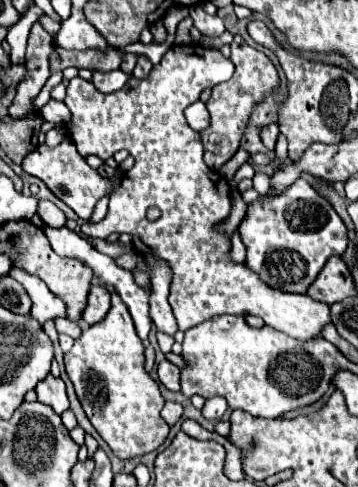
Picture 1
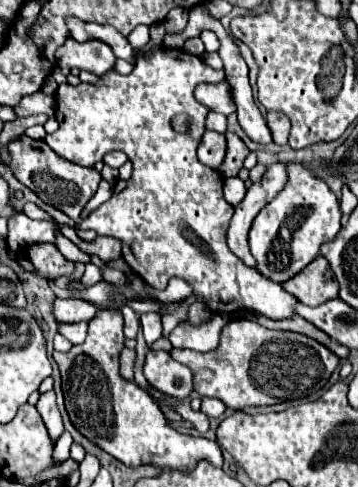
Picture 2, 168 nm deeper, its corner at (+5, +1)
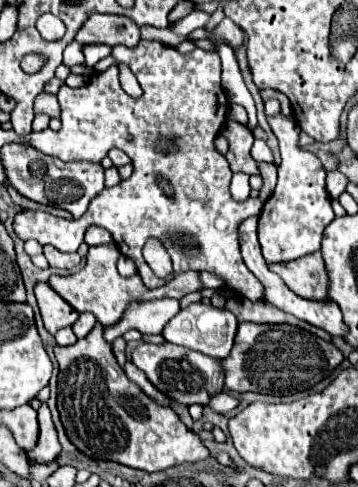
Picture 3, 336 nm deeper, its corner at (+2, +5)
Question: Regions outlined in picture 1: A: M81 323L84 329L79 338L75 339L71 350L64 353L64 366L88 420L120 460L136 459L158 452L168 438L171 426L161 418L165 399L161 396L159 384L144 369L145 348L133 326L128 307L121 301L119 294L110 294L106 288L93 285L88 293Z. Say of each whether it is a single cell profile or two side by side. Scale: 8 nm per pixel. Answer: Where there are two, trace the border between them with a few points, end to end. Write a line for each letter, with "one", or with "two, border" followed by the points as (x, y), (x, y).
A: two, border (111, 294), (110, 307), (106, 313), (95, 323), (84, 326)

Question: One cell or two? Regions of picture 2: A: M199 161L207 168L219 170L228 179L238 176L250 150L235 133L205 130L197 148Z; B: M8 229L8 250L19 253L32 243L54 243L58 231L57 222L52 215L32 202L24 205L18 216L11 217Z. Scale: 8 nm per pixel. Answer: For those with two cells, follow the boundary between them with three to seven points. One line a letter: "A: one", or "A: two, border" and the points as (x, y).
A: two, border (224, 133), (226, 149), (224, 158), (217, 167), (218, 169)
B: two, border (21, 212), (33, 219), (50, 220), (56, 225)

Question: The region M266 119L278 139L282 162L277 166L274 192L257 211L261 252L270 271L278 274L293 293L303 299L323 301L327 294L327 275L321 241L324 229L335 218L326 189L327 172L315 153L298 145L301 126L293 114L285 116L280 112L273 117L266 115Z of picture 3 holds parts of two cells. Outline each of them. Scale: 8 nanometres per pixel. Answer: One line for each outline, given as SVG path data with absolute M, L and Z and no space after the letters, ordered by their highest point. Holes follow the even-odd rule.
M280 112L273 117L266 115L266 119L278 139L282 162L277 166L274 192L264 202L262 209L257 211L257 236L267 264L284 263L321 252L324 229L335 216L326 189L326 169L315 153L298 145L301 126L296 118L293 114L285 116Z
M321 252L284 263L270 263L268 268L303 299L323 301L326 298L327 275Z

